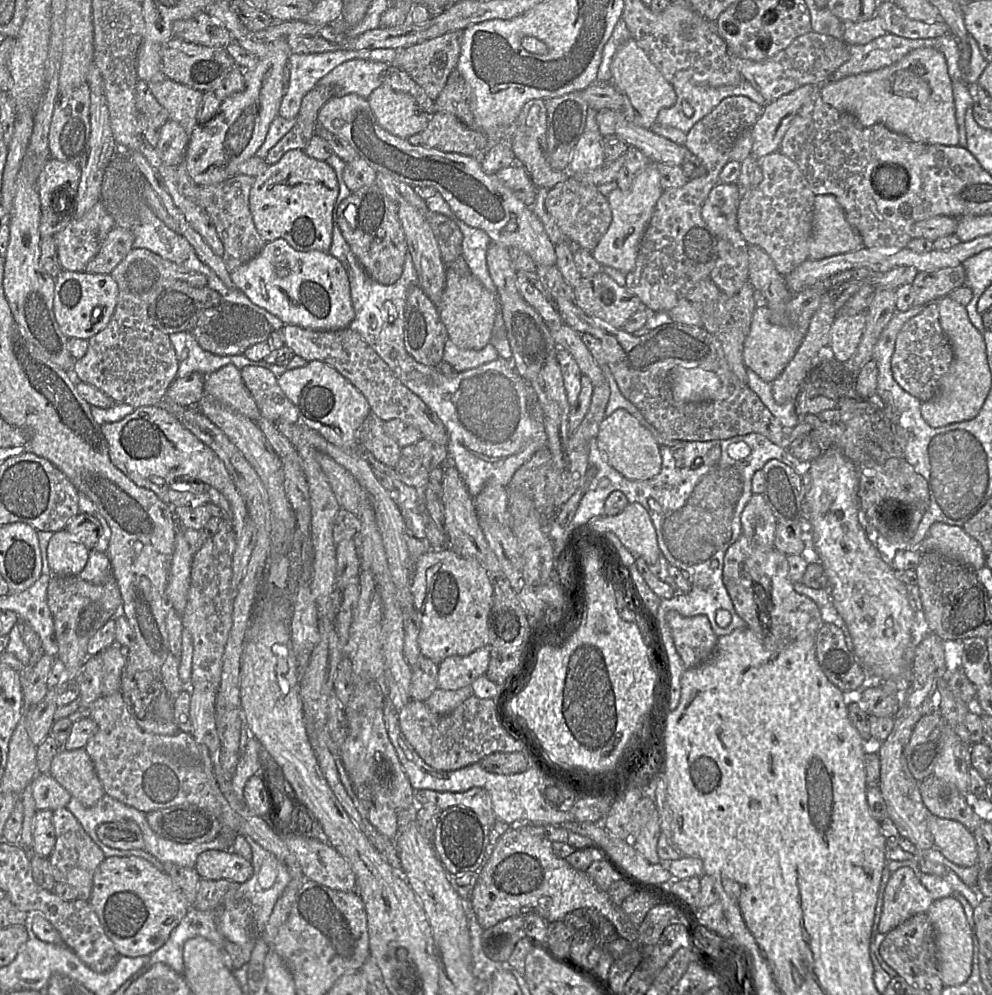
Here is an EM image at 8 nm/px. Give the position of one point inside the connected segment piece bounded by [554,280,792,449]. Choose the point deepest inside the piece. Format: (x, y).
(642, 366)

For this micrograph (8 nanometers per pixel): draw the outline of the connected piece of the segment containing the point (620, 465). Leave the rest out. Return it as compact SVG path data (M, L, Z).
M617 409L600 423L595 437L603 460L630 480L646 480L656 476L662 466L660 444L653 434L630 412Z

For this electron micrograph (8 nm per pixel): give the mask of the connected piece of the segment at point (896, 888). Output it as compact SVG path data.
M911 867L893 871L883 892L877 933L887 934L910 917L926 913L933 899Z

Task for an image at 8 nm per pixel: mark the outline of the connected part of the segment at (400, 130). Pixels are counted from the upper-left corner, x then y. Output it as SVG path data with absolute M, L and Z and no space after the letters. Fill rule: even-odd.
M387 86L373 90L367 102L379 126L402 139L421 134L430 118L411 96Z

